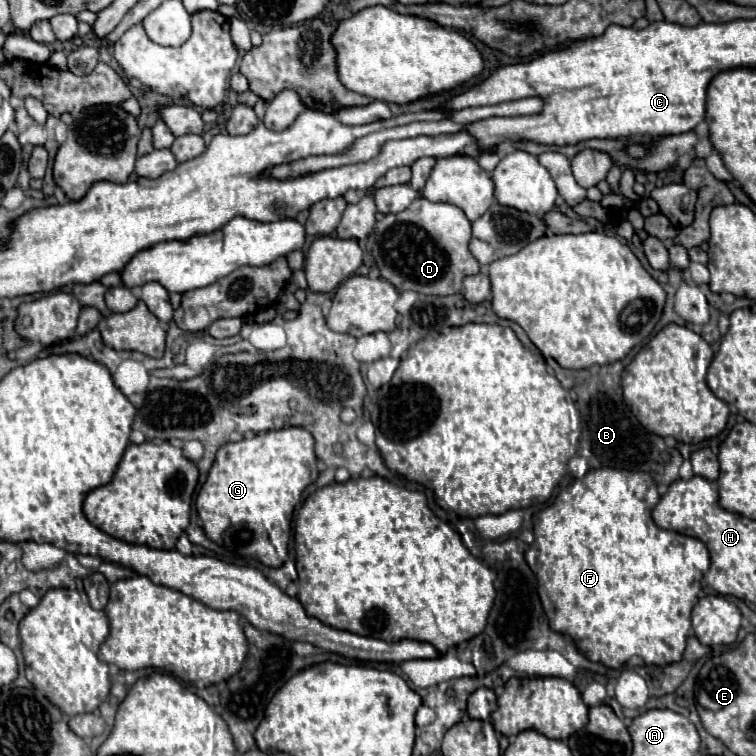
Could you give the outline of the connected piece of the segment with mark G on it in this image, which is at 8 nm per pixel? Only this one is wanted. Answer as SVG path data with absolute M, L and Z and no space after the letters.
M292 426L282 430L268 430L264 434L254 434L252 438L220 446L220 450L216 452L214 466L210 468L208 480L196 498L196 510L206 536L218 546L224 546L240 556L256 558L272 568L282 566L288 558L288 540L292 532L290 522L294 508L300 502L304 488L318 478L314 444L314 436L306 428Z

